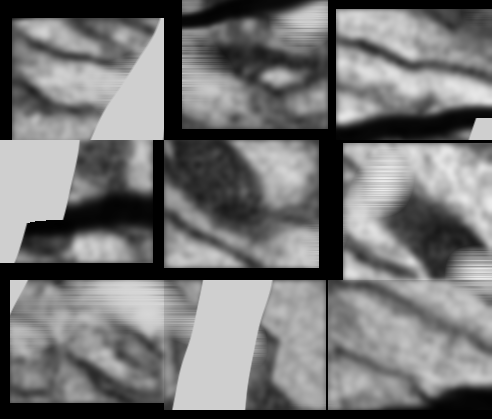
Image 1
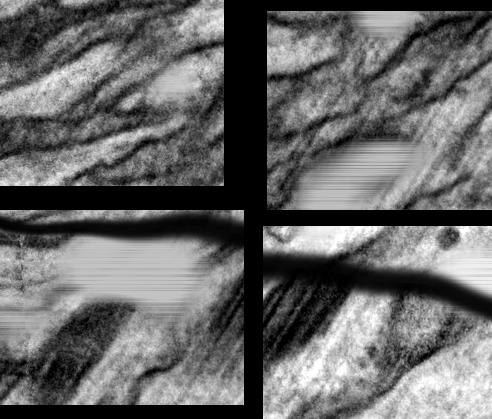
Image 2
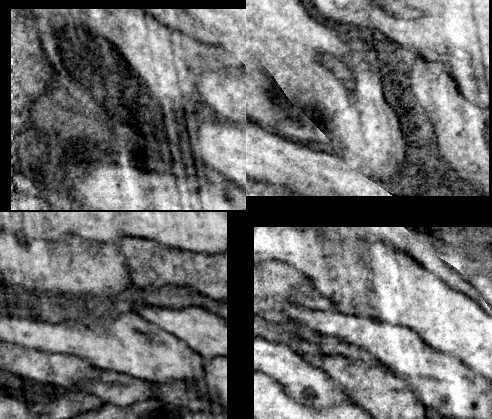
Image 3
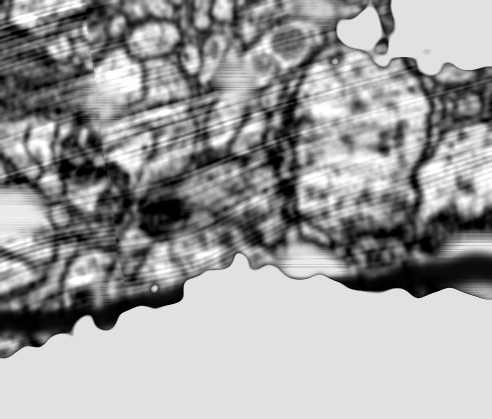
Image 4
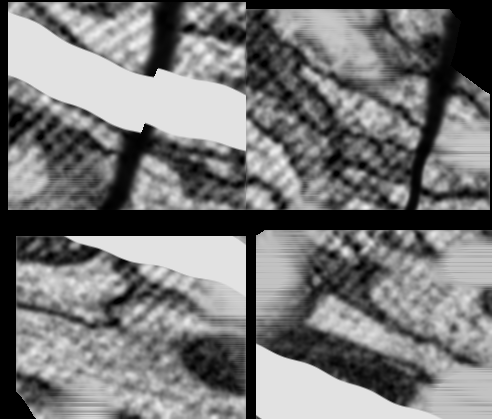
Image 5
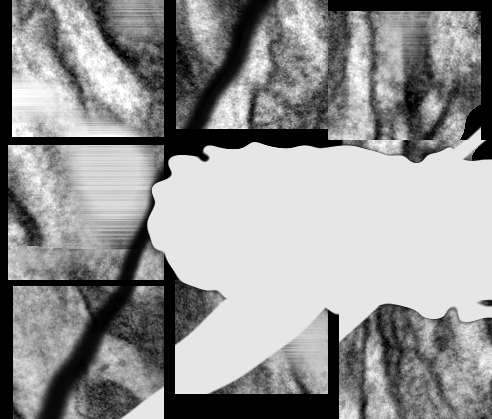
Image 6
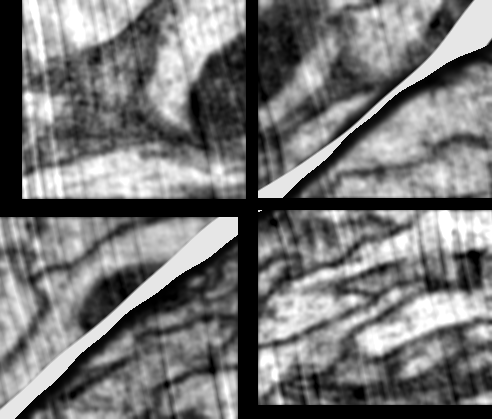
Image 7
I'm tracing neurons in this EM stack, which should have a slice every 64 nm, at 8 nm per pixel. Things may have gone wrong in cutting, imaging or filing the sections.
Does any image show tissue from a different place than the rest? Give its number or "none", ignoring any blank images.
4

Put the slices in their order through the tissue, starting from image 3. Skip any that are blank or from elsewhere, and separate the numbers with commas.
3, 6, 5, 1, 2, 7

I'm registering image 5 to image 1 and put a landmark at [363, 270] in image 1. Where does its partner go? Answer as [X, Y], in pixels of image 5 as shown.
[186, 288]

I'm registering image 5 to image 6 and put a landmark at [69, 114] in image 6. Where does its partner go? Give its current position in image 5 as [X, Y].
[83, 334]

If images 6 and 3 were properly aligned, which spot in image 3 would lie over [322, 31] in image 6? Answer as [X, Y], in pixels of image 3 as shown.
[38, 277]

